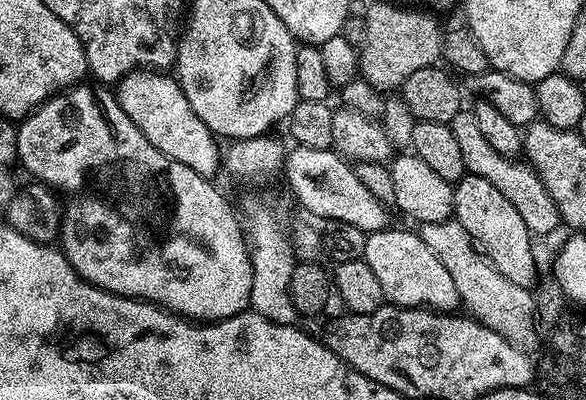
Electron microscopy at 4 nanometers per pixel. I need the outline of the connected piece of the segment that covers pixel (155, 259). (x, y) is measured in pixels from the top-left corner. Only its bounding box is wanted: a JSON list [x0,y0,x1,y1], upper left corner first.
[16,84,254,324]

